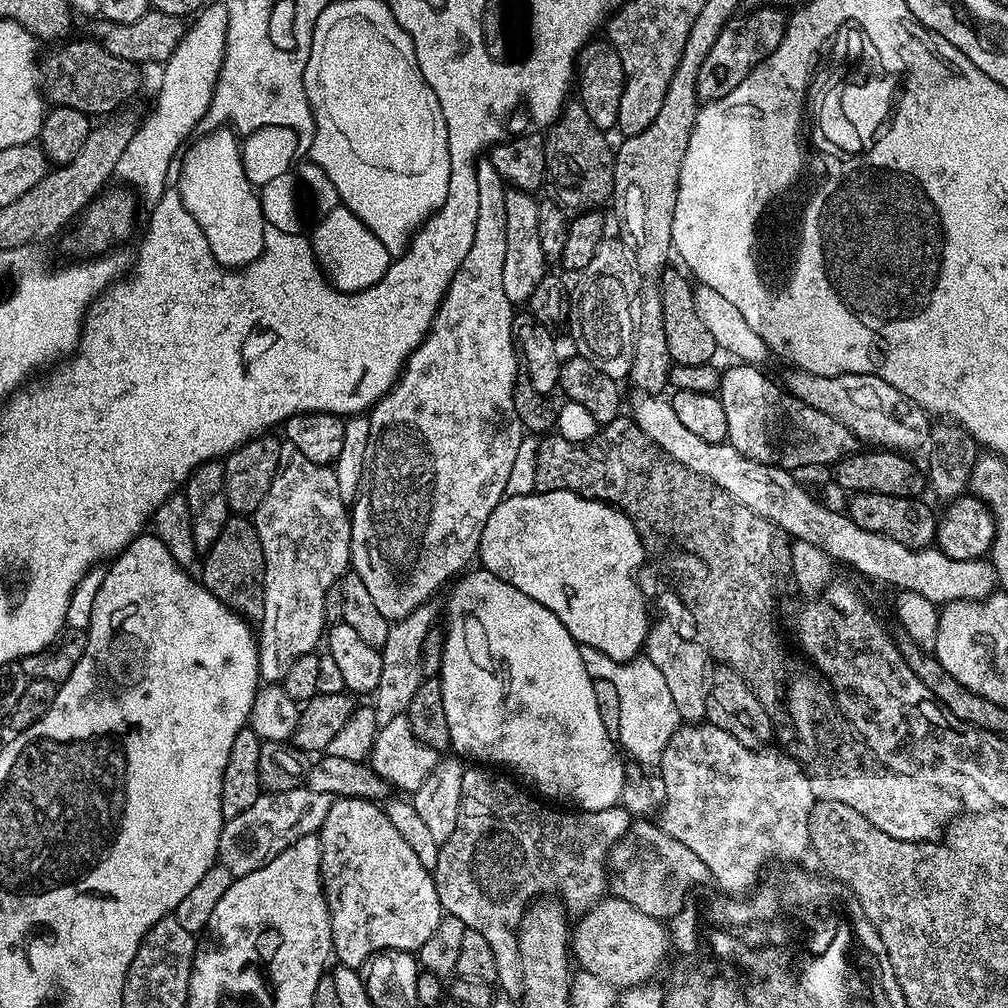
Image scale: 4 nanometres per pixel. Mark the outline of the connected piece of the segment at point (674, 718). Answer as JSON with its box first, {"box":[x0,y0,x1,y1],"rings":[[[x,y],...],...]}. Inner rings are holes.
{"box":[580,644,682,766],"rings":[[[585,644],[580,645],[580,653],[582,654],[582,666],[586,666],[588,675],[593,680],[614,682],[614,687],[618,690],[618,703],[620,709],[622,709],[622,719],[618,721],[619,747],[625,753],[628,751],[632,755],[631,759],[641,766],[659,765],[670,738],[676,733],[676,729],[681,727],[682,719],[678,714],[678,706],[674,706],[674,698],[666,687],[666,678],[662,678],[658,666],[654,666],[654,662],[650,662],[648,657],[643,654],[637,656],[634,660],[615,660],[606,654],[602,654],[594,646],[586,646]]]}

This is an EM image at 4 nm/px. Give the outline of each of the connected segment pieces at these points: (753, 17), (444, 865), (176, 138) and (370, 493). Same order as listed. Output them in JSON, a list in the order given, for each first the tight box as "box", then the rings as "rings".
[{"box":[696,8,788,101],"rings":[[[753,8],[743,14],[737,14],[728,21],[722,34],[718,34],[718,42],[710,46],[710,54],[706,54],[706,62],[702,62],[702,70],[698,70],[696,93],[701,101],[721,100],[738,82],[742,82],[763,62],[782,42],[785,30],[788,29],[786,12],[779,8]]]},{"box":[431,766,634,998],"rings":[[[484,766],[465,767],[462,774],[462,802],[458,806],[458,826],[454,826],[454,834],[450,834],[448,841],[440,845],[438,862],[431,869],[431,874],[441,909],[462,921],[465,928],[478,930],[478,934],[490,942],[490,950],[494,950],[499,991],[501,988],[506,995],[516,998],[524,990],[516,934],[528,905],[545,894],[552,894],[548,892],[557,892],[569,913],[583,914],[589,912],[599,900],[605,899],[610,888],[608,856],[622,834],[626,834],[632,825],[634,817],[622,806],[593,812],[561,810],[549,806],[543,799],[531,800],[515,784],[515,779],[512,781],[507,778],[512,779]]]},{"box":[115,2,228,201],"rings":[[[223,2],[205,3],[195,13],[191,23],[187,25],[182,42],[174,54],[170,54],[170,58],[162,65],[164,73],[160,76],[160,93],[156,96],[156,105],[148,121],[133,131],[124,156],[118,158],[115,175],[121,176],[125,185],[133,189],[140,188],[139,195],[145,201],[159,193],[164,168],[169,165],[168,158],[173,155],[172,149],[176,148],[184,133],[188,132],[204,111],[212,82],[216,81],[217,67],[224,64],[224,51],[228,45],[228,14]]]},{"box":[349,158,526,622],"rings":[[[488,158],[481,159],[476,164],[476,181],[478,182],[478,212],[473,242],[466,256],[462,258],[462,264],[458,266],[450,286],[434,314],[432,325],[428,327],[423,342],[409,354],[408,360],[404,364],[404,371],[401,372],[395,386],[370,409],[366,486],[361,487],[356,501],[350,506],[352,525],[350,526],[349,557],[351,571],[358,578],[362,578],[370,598],[374,598],[374,606],[378,606],[378,614],[382,614],[390,622],[406,618],[416,607],[433,599],[437,595],[435,592],[444,583],[447,585],[453,577],[463,573],[471,565],[468,563],[474,560],[480,551],[482,526],[486,526],[486,518],[490,518],[494,506],[498,506],[506,495],[506,482],[510,479],[510,469],[514,466],[514,457],[518,454],[518,446],[526,435],[525,428],[520,424],[518,413],[514,408],[515,386],[518,381],[518,375],[516,375],[516,368],[518,372],[518,344],[514,339],[514,332],[512,336],[514,306],[510,302],[510,298],[506,298],[506,290],[502,290],[502,265],[506,263],[506,185],[498,174],[498,170],[494,170],[491,159]]]}]

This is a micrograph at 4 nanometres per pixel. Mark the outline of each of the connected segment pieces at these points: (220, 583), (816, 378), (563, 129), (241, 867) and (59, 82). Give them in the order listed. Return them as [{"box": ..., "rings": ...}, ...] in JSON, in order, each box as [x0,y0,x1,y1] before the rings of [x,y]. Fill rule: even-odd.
[{"box":[199,515,264,618],"rings":[[[229,515],[214,546],[203,553],[199,568],[200,583],[206,590],[210,590],[210,594],[214,594],[214,598],[218,598],[218,602],[245,618],[264,615],[264,551],[256,533],[256,525],[247,515]]]},{"box":[782,367,930,454],"rings":[[[793,367],[792,373],[785,380],[782,380],[783,387],[806,406],[814,406],[814,410],[822,410],[822,414],[830,414],[830,418],[838,418],[842,426],[846,426],[856,437],[857,441],[869,440],[869,445],[879,446],[884,450],[895,450],[905,454],[915,453],[915,448],[920,448],[929,443],[930,421],[929,413],[924,411],[922,406],[918,406],[902,390],[894,390],[890,382],[886,382],[877,376],[870,374],[838,374],[837,376],[827,376],[826,374],[810,374],[806,370]]]},{"box":[544,102,614,214],"rings":[[[578,102],[565,103],[560,117],[547,129],[544,136],[544,153],[546,154],[547,187],[552,187],[551,199],[561,208],[572,214],[579,214],[589,210],[599,209],[607,205],[612,199],[612,187],[614,186],[614,148],[608,145],[605,133],[594,122],[590,122],[590,114]]]},{"box":[218,786,333,878],"rings":[[[306,786],[261,794],[250,810],[242,810],[238,818],[225,820],[218,838],[218,863],[230,870],[233,878],[266,866],[266,862],[282,854],[282,850],[289,848],[298,838],[319,833],[322,822],[326,822],[326,814],[330,814],[333,799],[330,794],[318,794],[318,790]]]},{"box":[42,39,140,118],"rings":[[[95,39],[76,40],[42,60],[42,88],[47,99],[61,108],[73,108],[100,118],[103,112],[112,112],[123,100],[128,100],[140,88],[139,67],[129,60],[110,54],[104,45]]]}]

